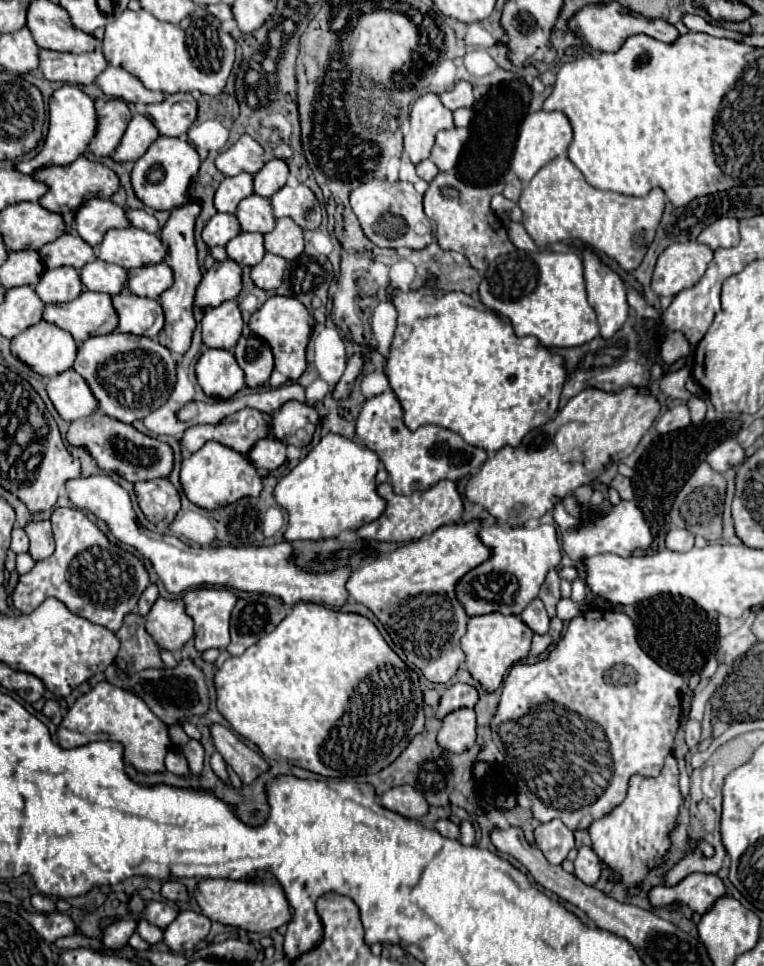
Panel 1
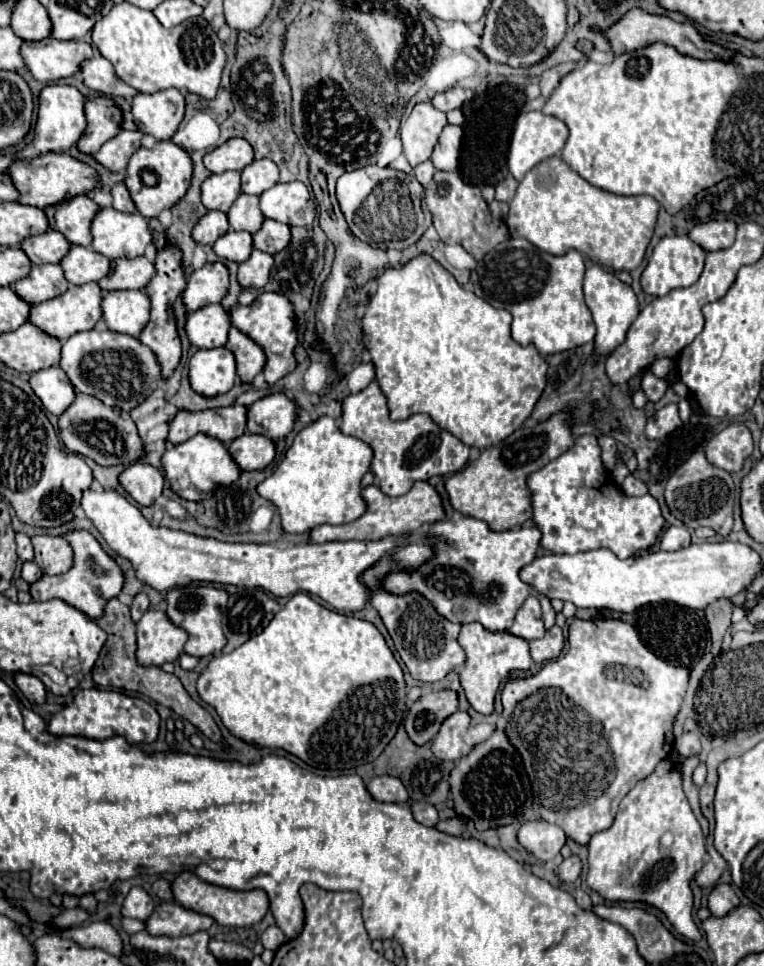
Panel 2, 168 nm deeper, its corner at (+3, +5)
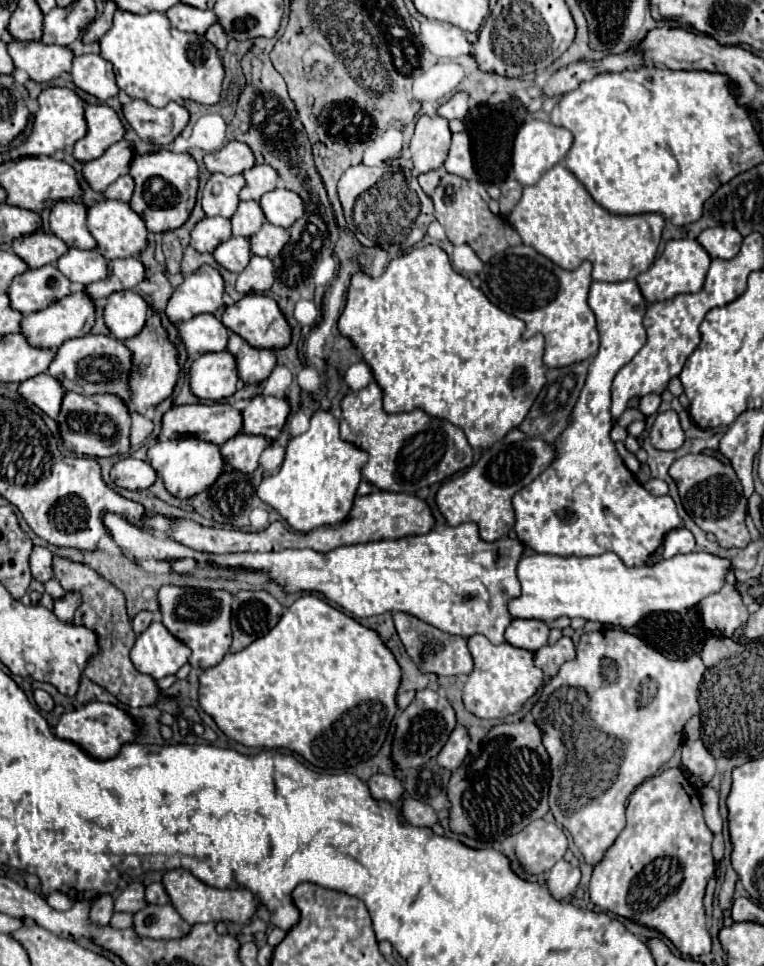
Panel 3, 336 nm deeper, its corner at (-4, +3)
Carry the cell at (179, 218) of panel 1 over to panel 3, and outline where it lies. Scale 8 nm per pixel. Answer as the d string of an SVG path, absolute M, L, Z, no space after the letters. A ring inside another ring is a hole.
M154 311L148 315L144 329L136 337L126 339L124 345L130 349L134 365L130 369L130 381L128 381L130 397L122 403L126 405L126 409L130 413L144 415L152 407L156 407L158 403L162 403L164 399L168 399L172 395L172 389L174 389L174 385L178 381L178 373L180 373L180 367L176 361L176 347L168 341L168 335L160 325L160 317Z

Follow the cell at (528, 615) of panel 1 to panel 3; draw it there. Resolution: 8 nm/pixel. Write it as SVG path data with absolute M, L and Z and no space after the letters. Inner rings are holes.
M514 619L504 637L506 643L510 643L512 647L520 647L526 651L538 651L540 647L544 647L548 643L548 625L542 621L534 621L534 619Z

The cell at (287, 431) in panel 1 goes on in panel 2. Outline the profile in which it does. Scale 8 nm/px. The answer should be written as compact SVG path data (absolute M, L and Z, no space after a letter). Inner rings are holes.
M285 393L267 395L247 407L247 431L273 441L287 437L297 421L297 405Z

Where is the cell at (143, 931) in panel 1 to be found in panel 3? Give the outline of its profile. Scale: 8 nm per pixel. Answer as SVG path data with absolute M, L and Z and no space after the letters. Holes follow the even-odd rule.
M114 913L110 919L110 927L114 927L114 929L132 927L132 915L130 913Z

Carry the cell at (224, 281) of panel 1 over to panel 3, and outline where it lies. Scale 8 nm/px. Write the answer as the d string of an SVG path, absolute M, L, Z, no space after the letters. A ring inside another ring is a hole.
M204 265L192 275L186 275L184 281L174 289L166 303L168 319L178 325L180 321L188 321L198 313L216 313L224 307L224 281L220 273Z

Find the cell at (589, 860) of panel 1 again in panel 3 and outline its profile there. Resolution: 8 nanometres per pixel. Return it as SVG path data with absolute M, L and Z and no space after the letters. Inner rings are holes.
M558 861L546 875L546 887L556 901L572 895L580 881L580 869L572 867L568 861Z

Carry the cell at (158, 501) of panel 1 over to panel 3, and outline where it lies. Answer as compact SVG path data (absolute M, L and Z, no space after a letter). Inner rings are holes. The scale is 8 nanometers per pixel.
M126 457L112 465L110 477L116 483L116 487L124 487L130 491L144 491L156 481L156 471L146 461Z

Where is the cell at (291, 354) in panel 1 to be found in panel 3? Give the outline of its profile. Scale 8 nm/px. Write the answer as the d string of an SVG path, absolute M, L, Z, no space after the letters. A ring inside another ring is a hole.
M244 295L240 301L224 307L222 313L222 323L238 333L242 339L246 339L254 347L264 347L264 349L278 349L286 347L290 343L290 325L286 323L284 315L280 313L276 301L268 295Z

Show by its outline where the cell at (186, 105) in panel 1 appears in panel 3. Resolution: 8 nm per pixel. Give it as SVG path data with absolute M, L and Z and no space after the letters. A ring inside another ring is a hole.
M130 99L122 111L138 137L154 145L172 143L188 123L188 111L180 103L168 103L166 107L158 109L146 101Z

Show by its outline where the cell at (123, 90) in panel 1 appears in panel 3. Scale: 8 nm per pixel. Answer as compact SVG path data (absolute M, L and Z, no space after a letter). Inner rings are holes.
M100 55L74 57L70 75L78 89L98 97L100 101L106 101L120 93L116 81L114 81L114 75L112 75L110 61L102 59Z

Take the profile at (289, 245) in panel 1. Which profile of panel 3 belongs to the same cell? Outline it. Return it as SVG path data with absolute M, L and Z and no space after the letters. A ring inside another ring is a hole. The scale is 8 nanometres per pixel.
M264 223L262 229L254 237L250 237L250 251L254 255L274 259L288 243L288 239L290 239L290 233L286 229L276 227L272 223Z

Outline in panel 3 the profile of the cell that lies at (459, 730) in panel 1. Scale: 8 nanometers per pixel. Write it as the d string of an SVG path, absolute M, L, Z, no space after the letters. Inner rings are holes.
M458 725L458 727L452 731L450 739L446 741L446 745L442 747L440 755L436 757L438 765L442 765L442 767L448 769L448 771L456 771L456 769L462 765L464 757L468 755L468 741L470 741L468 731Z

